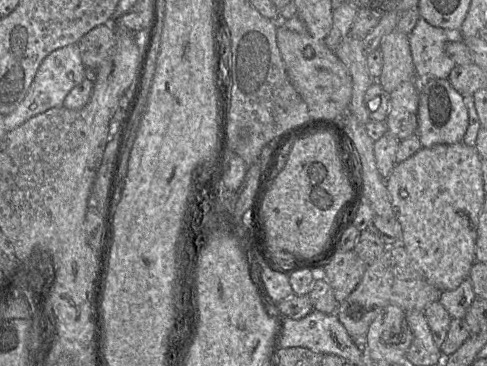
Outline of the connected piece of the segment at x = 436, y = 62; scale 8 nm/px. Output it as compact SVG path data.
M420 17L408 37L417 78L447 79L456 64L445 53L445 45L452 39L461 39L459 31L434 27Z

